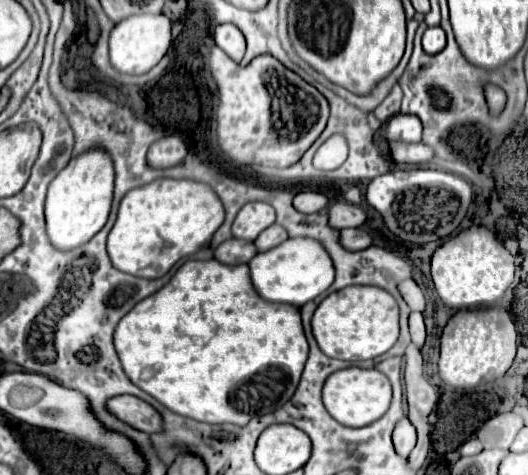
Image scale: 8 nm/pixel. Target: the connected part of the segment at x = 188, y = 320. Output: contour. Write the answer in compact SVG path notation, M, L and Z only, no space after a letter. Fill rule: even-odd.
M187 260L169 284L121 318L113 340L129 380L165 408L197 422L231 422L235 426L245 426L255 414L269 414L289 402L309 352L299 308L265 302L253 290L247 264L225 266L217 260ZM147 370L151 370L149 378L143 376Z

